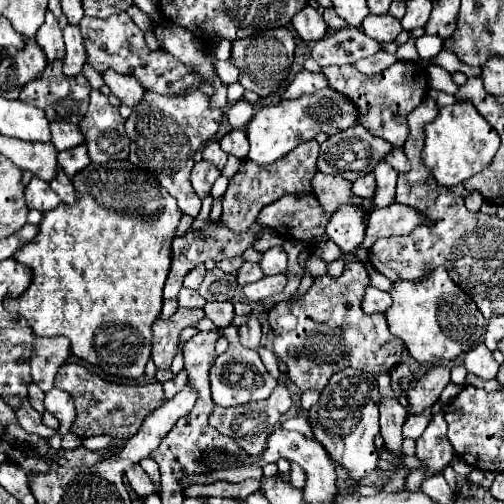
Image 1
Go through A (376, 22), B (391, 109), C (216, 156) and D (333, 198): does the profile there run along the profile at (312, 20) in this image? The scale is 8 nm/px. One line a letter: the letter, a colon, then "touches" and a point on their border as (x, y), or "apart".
A: apart
B: apart
C: apart
D: apart

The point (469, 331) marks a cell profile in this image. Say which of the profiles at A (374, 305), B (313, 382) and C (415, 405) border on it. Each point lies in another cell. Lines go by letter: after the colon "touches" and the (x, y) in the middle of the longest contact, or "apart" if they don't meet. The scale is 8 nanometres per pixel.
A: touches (391, 305)
B: touches (392, 332)
C: touches (438, 364)

